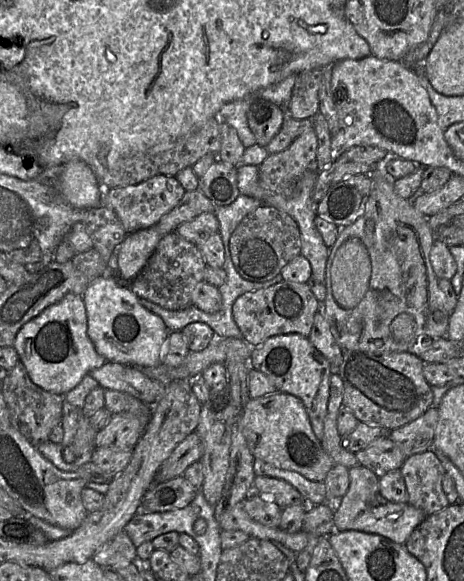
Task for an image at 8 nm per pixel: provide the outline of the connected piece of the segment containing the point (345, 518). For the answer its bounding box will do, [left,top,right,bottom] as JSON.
[335,465,428,544]

